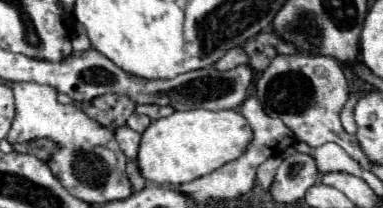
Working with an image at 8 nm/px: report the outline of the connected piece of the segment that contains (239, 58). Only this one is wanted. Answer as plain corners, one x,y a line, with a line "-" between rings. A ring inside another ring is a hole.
237,47
237,49
229,49
229,53
225,53
225,57
215,63
215,67
219,71
229,71
229,69
235,69
237,65
247,65
247,63
249,63
247,53
241,47

